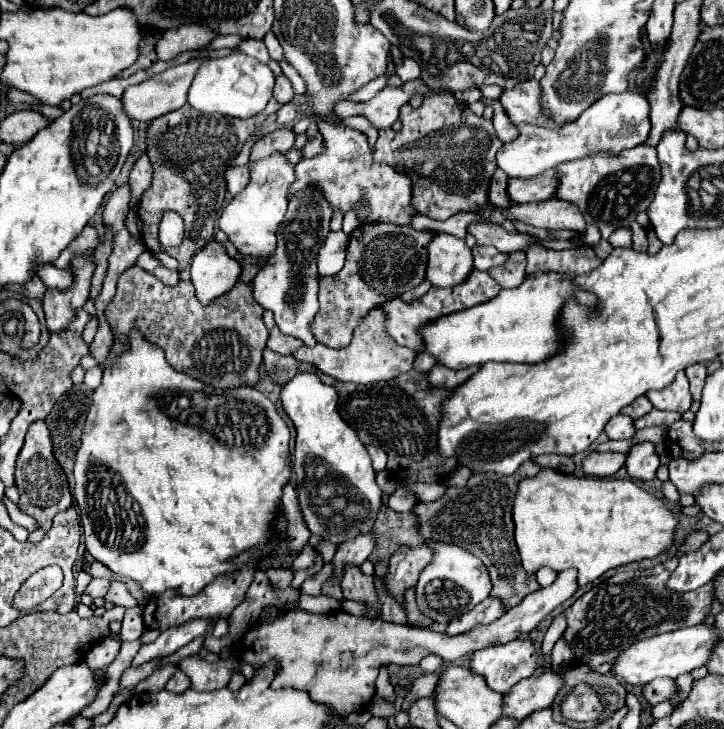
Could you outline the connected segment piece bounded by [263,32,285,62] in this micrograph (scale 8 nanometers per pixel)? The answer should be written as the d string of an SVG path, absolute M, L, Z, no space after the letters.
M269 32L263 40L265 40L265 46L267 46L267 50L269 50L269 54L271 54L271 58L273 58L273 60L277 60L277 62L285 60L285 56L283 56L283 48L281 48L279 40L277 40L271 32Z

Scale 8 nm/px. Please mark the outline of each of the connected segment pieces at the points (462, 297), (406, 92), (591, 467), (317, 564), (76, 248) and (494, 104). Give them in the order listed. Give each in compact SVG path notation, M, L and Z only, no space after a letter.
M473 270L469 274L469 278L459 286L453 286L453 288L435 288L433 286L425 296L421 296L413 302L403 302L403 300L395 298L395 300L379 306L379 308L385 312L385 328L387 328L387 334L391 336L391 340L395 340L399 346L407 346L407 348L419 352L423 348L423 340L419 336L419 326L423 326L425 322L435 320L439 316L483 304L483 302L491 300L493 296L497 296L499 290L501 290L501 286L495 280L491 280L491 276L487 272Z
M413 80L413 82L405 82L399 88L393 86L385 86L375 98L371 98L369 102L351 102L341 101L334 107L334 114L341 119L345 119L351 115L363 115L377 130L391 126L397 116L399 116L399 108L403 104L409 102L409 98L415 94L427 94L431 92L423 80Z
M591 450L585 458L583 458L583 472L587 476L599 476L599 478L607 478L613 476L623 464L625 464L627 454L621 452L597 452Z
M318 555L312 567L309 567L306 570L300 570L294 574L291 586L295 589L299 589L303 582L316 575L323 565L322 555Z
M87 226L87 228L83 228L83 232L79 234L79 238L75 238L61 254L59 254L59 258L55 260L55 268L63 268L63 266L67 266L69 264L69 260L75 256L75 254L83 254L83 252L87 252L87 250L93 250L95 246L99 244L99 234L97 234L97 230L93 228L93 226Z
M482 97L481 101L485 106L491 106L493 110L495 110L495 114L493 114L493 124L495 124L495 130L497 130L497 134L501 136L501 140L503 140L503 142L515 140L517 134L519 134L519 130L517 130L517 126L509 120L509 116L507 116L505 108L501 108L499 100Z

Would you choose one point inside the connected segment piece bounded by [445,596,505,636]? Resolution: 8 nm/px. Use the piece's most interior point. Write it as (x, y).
(489, 610)

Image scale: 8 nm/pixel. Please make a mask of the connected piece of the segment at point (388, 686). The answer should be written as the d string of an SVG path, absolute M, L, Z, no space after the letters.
M386 666L379 668L379 674L375 682L375 694L387 700L390 703L394 703L396 694L394 686L389 680L389 673Z

